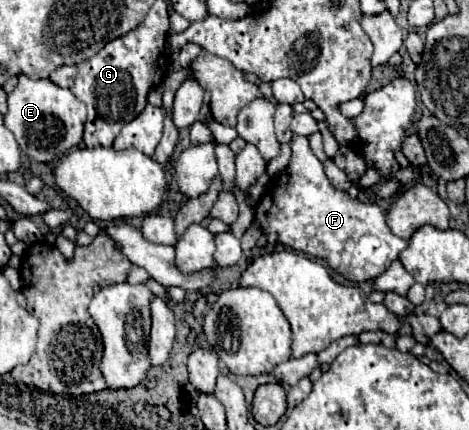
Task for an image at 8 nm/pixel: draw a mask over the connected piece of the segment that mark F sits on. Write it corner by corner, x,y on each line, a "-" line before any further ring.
292,136
292,158
280,176
272,178
272,190
266,188
264,196
256,202
254,218
256,228
266,234
270,244
280,242
322,258
332,270
352,282
376,278
408,246
390,232
386,212
376,202
352,198
328,180
306,136

